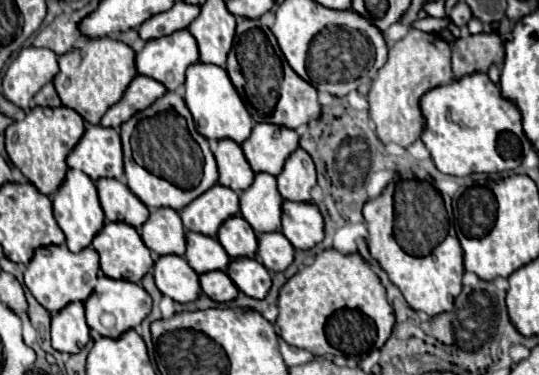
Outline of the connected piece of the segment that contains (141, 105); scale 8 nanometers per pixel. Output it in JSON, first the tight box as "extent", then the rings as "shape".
{"extent":[101,75,165,129],"shape":[[[137,75],[131,85],[125,91],[125,97],[119,101],[119,105],[113,105],[101,119],[103,127],[113,127],[119,129],[121,123],[129,121],[137,111],[143,111],[145,107],[149,107],[149,103],[155,103],[157,99],[161,99],[161,95],[165,95],[165,87],[145,75]]]}

